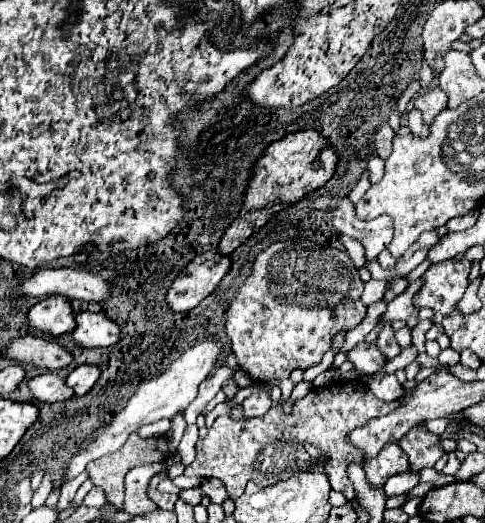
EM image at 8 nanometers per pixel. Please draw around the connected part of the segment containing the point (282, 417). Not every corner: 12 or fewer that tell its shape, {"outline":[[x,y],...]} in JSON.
{"outline":[[363,381],[311,389],[245,421],[221,415],[185,475],[217,477],[237,499],[345,473],[361,453],[345,435],[393,403]]}

